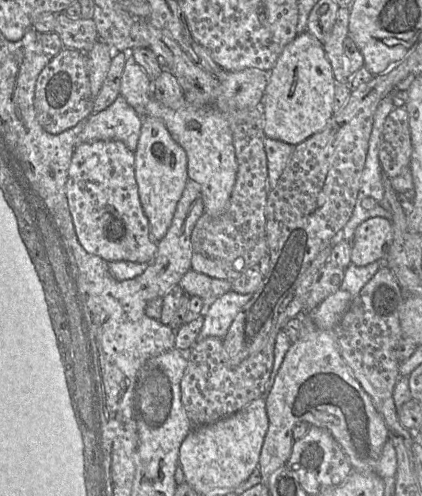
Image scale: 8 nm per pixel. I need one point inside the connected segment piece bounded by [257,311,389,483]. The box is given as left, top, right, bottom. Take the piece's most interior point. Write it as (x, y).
(314, 385)

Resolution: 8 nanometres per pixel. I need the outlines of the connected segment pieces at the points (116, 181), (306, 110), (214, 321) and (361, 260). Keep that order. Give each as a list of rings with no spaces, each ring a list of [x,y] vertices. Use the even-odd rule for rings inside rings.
[[[93,141],[79,144],[71,159],[66,196],[80,245],[103,261],[150,263],[157,243],[149,233],[135,177],[135,157],[121,141]]]
[[[308,31],[298,34],[285,46],[268,73],[260,107],[265,136],[298,145],[320,132],[334,114],[333,103],[337,85],[322,43]]]
[[[233,291],[218,297],[204,316],[198,340],[208,337],[223,338],[236,315],[250,298],[249,294],[239,294]]]
[[[370,218],[355,230],[351,241],[351,263],[366,266],[385,261],[393,242],[393,228],[388,219]]]

